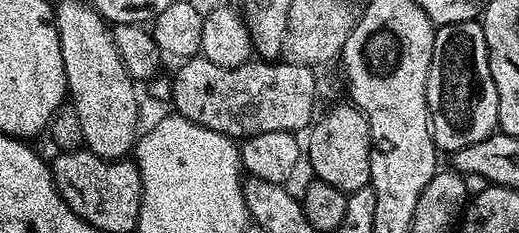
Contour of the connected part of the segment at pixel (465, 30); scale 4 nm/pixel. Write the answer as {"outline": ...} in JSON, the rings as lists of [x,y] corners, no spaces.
{"outline":[[[470,19],[445,23],[436,30],[427,82],[427,118],[431,120],[431,136],[440,152],[454,153],[496,134],[499,126],[497,85],[493,85],[493,73],[489,69],[482,22]]]}

